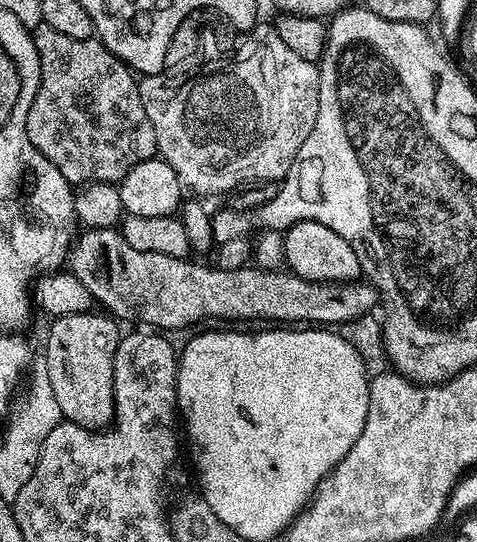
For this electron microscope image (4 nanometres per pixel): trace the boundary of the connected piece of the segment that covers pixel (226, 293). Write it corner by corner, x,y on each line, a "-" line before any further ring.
87,228
83,230
76,239
73,240
72,248
69,251
68,267
71,274
74,274
82,285
86,286
86,289
91,293
93,300
101,307
106,310
113,318
120,321
136,321
138,325
146,327
155,327
160,331
167,331
172,333
174,329
182,329
188,327
194,323
200,322
202,319
226,319
228,321
246,321
248,319
256,319
258,321
294,321
296,325
325,325
328,327
334,327
337,325
343,325
356,319
361,319
364,315
374,311
374,307
379,304
379,292
373,287
372,284
366,281
353,281
350,283
326,283
326,282
310,282
306,281
305,278
300,278
297,275
286,269
277,270
266,270
255,265
245,265
239,267
236,270
222,270
215,266
209,265
206,267
200,263
194,263
187,258
174,258
170,257
169,254
162,253
147,253
139,252
138,249
131,248
130,245
126,244
125,238
119,233
119,230
115,228
108,228
106,230
94,230

